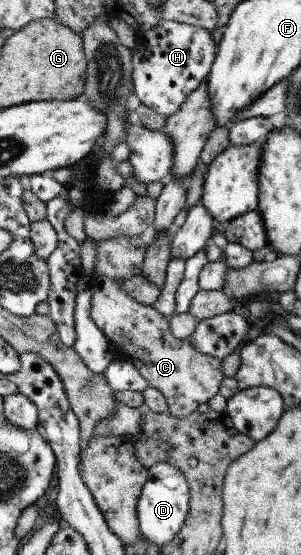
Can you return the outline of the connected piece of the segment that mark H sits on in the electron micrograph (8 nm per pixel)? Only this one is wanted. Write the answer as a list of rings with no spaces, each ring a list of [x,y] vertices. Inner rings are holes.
[[[162,21],[162,23],[156,23],[154,27],[139,34],[136,45],[131,51],[134,93],[146,107],[150,107],[152,111],[168,118],[170,115],[174,115],[182,107],[182,103],[186,102],[188,95],[192,91],[196,91],[196,87],[200,87],[200,83],[207,79],[212,63],[214,63],[217,47],[211,31],[207,29],[187,23]]]

